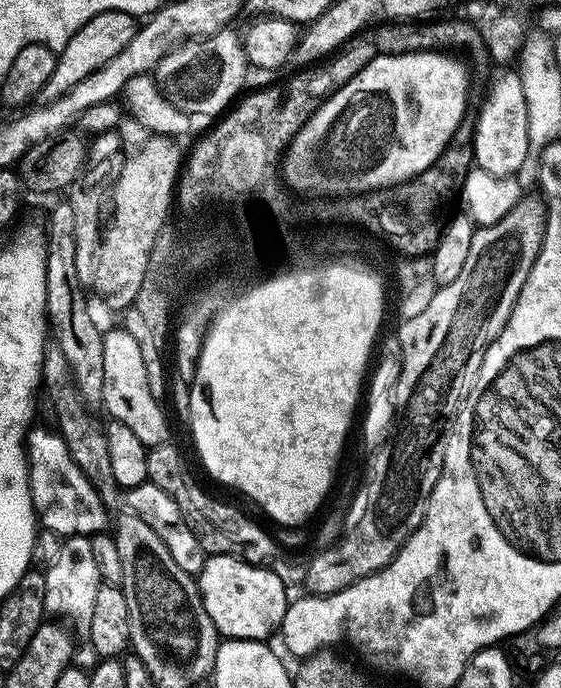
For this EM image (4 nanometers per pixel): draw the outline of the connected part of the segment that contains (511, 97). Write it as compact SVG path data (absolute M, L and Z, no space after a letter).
M508 70L491 81L484 104L480 107L480 117L476 123L474 150L475 167L488 171L496 177L515 177L522 162L528 157L528 115L526 114L526 94L522 82L515 71Z

